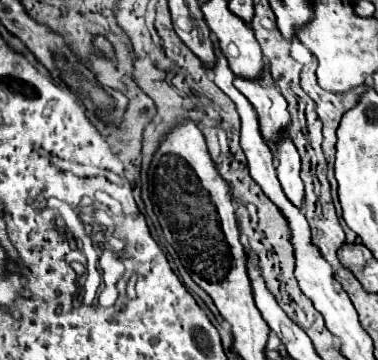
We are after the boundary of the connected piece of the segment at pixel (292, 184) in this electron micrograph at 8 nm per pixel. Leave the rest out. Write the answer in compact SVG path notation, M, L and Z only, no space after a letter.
M287 132L281 134L281 138L275 142L273 150L275 150L277 176L283 186L283 192L295 206L301 208L301 200L303 200L303 182L299 178L301 160L299 160L299 152L297 152L293 140L287 136Z

